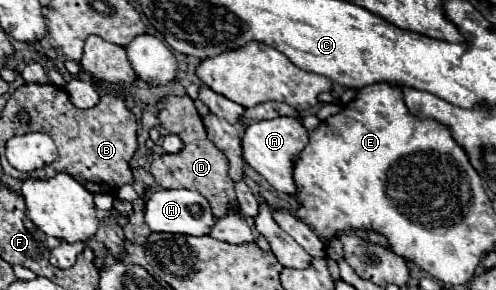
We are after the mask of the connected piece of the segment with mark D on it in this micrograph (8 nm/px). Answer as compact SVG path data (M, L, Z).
M172 96L172 98L164 98L160 104L160 120L162 126L168 132L178 134L186 148L176 152L176 154L164 154L158 160L152 162L152 176L156 180L158 186L162 188L188 188L188 190L196 190L200 192L212 206L212 214L216 218L226 216L226 208L230 204L236 204L236 196L234 196L234 182L228 178L228 158L224 156L224 152L220 152L208 138L200 120L198 110L194 108L194 102L188 96Z

